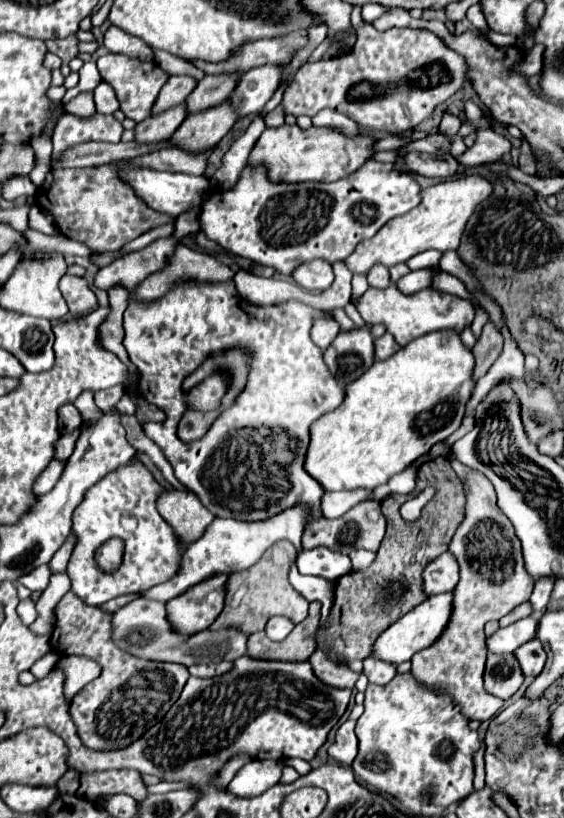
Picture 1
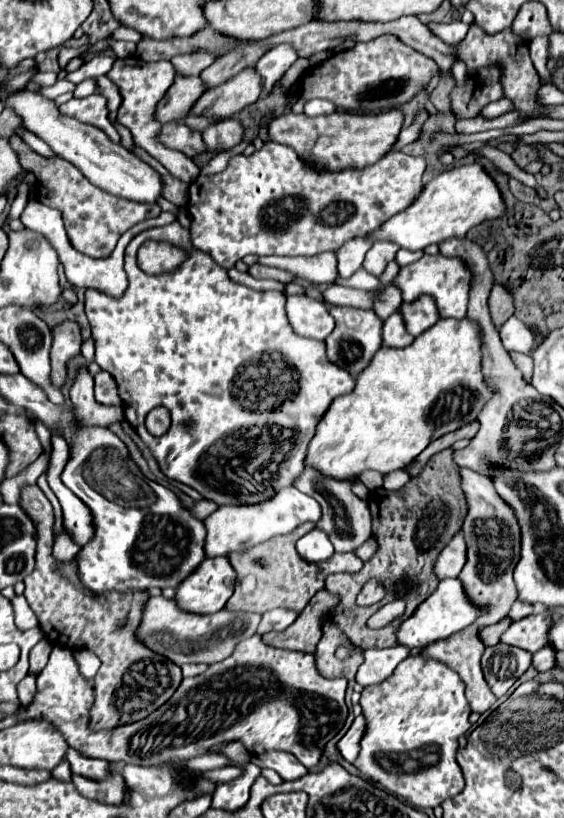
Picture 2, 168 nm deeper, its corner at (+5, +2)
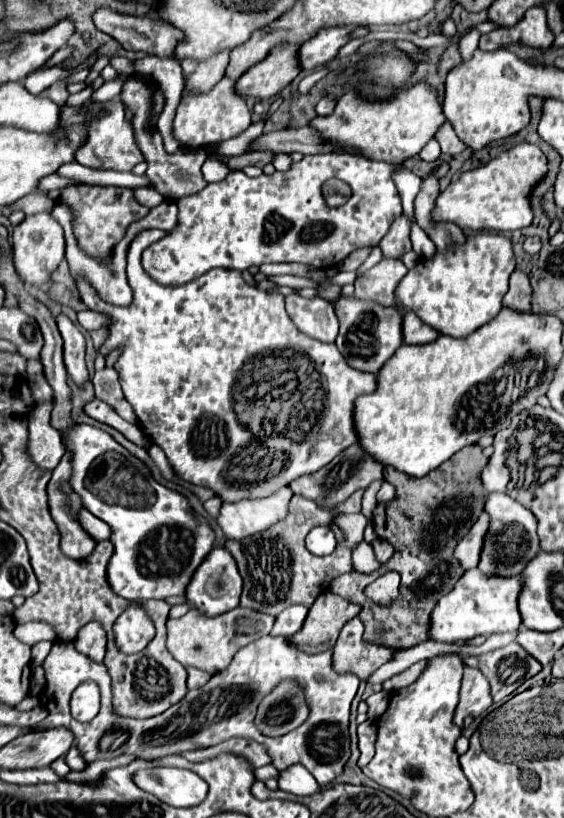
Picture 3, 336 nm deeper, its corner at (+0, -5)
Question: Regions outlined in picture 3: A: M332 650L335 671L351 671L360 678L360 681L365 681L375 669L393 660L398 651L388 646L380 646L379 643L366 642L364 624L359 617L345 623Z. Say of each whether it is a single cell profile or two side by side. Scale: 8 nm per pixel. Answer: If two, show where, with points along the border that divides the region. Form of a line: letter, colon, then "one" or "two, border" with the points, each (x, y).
A: one

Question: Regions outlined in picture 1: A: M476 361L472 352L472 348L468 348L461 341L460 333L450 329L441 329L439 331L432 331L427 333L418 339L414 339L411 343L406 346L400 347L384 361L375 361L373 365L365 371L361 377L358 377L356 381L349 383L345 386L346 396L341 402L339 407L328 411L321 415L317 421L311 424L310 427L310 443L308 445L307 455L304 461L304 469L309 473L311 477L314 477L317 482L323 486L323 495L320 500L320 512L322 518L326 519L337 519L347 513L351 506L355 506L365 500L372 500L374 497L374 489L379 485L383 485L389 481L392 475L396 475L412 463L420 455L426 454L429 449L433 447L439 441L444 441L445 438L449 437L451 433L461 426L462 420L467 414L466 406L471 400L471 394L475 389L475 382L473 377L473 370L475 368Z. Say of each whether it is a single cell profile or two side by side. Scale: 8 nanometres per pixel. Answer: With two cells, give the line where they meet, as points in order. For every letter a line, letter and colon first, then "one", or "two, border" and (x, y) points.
A: two, border (373, 490), (371, 488), (358, 487), (324, 492)

